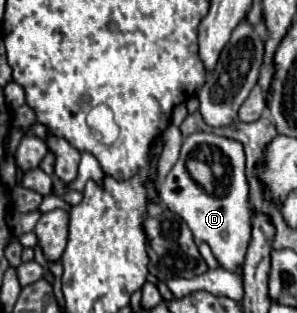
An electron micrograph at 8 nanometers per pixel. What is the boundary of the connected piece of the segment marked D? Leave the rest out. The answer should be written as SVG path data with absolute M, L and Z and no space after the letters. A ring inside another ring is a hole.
M196 132L190 134L180 150L180 158L158 186L158 196L166 204L168 210L176 212L192 230L198 242L206 242L212 248L212 254L222 264L222 268L232 272L242 272L244 254L250 242L250 228L252 228L252 214L250 214L250 200L248 200L248 180L246 180L246 158L244 148L240 142L216 136L210 132ZM188 160L200 160L212 168L214 176L214 190L212 194L206 192L188 172Z

